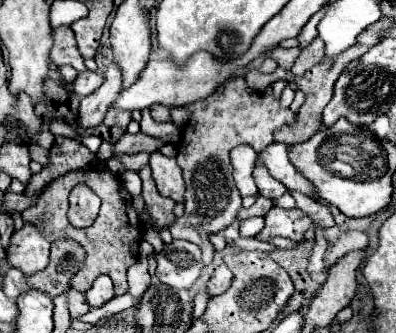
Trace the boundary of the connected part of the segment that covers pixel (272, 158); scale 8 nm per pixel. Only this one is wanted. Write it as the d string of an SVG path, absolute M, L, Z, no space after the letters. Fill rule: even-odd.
M273 143L269 145L267 151L263 151L263 161L269 169L269 173L279 179L289 191L301 191L309 197L313 197L313 187L311 183L305 179L303 173L289 161L289 147L293 145L287 145L287 143Z

